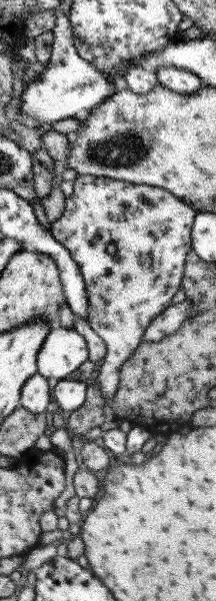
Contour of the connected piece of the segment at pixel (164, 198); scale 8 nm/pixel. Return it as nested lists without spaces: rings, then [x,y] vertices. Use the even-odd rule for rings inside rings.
[[[83,175],[74,180],[64,213],[49,225],[54,239],[69,250],[79,265],[89,302],[86,320],[106,344],[105,356],[94,375],[105,398],[111,398],[118,389],[120,366],[143,342],[149,323],[170,306],[171,299],[181,288],[186,258],[192,250],[191,231],[195,215],[191,206],[167,189]]]

